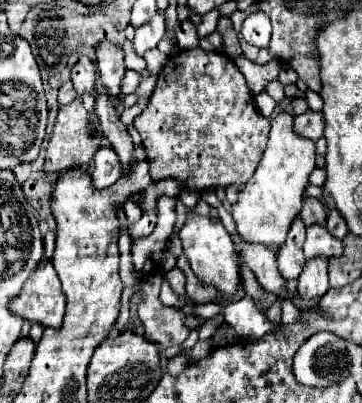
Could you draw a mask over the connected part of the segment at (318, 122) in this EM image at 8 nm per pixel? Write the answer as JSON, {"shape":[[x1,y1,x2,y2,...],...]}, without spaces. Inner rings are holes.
{"shape":[[307,110,305,114,295,116,295,120,293,120,293,130,295,130,295,134,317,142,317,140,323,136,323,130,325,130,323,114,321,114,321,112]]}

